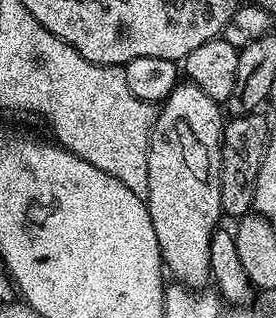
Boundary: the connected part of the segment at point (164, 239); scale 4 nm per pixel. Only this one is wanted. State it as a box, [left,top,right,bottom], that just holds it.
[146,82,225,286]

